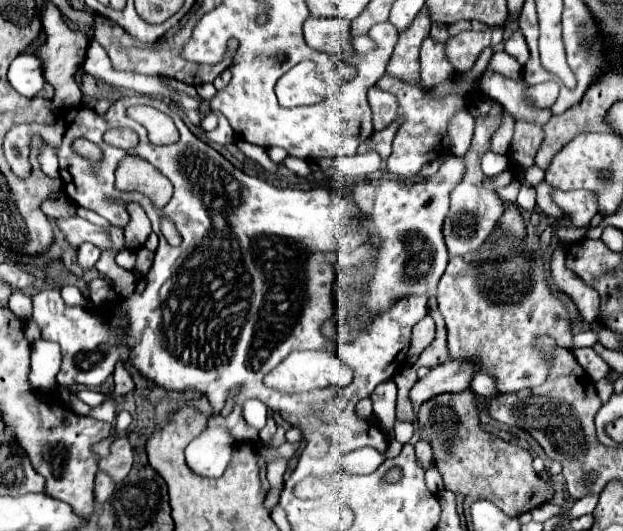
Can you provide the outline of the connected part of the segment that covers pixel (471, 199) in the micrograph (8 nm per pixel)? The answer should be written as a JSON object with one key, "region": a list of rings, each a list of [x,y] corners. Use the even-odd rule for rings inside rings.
{"region":[[[493,103],[491,113],[487,117],[479,117],[475,121],[473,141],[471,141],[471,147],[469,147],[467,155],[463,157],[465,159],[465,175],[463,175],[461,183],[451,193],[451,209],[449,209],[449,213],[443,221],[443,237],[445,237],[445,245],[447,245],[449,255],[465,255],[465,253],[477,251],[483,245],[483,241],[489,237],[491,229],[495,227],[504,211],[503,201],[499,199],[498,195],[485,190],[485,187],[483,187],[485,175],[479,167],[479,161],[481,161],[483,153],[489,151],[489,139],[501,123],[499,111],[501,111],[501,105]]]}

